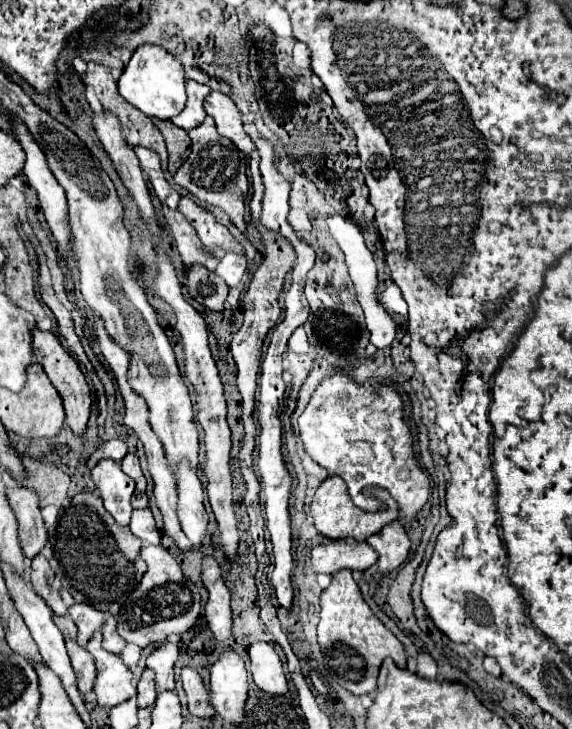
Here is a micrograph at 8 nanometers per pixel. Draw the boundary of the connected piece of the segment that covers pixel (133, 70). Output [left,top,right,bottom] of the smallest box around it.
[117,44,187,120]

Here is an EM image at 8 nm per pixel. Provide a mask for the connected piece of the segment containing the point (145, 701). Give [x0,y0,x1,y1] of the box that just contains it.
[137,668,157,708]

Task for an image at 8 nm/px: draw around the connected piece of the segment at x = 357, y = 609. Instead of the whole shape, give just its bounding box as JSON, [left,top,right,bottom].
[317,570,407,694]

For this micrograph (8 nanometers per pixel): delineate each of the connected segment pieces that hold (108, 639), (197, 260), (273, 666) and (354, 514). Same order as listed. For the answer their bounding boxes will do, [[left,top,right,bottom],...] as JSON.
[[103,614,125,654],[163,208,219,272],[249,640,287,696],[311,476,397,542]]

